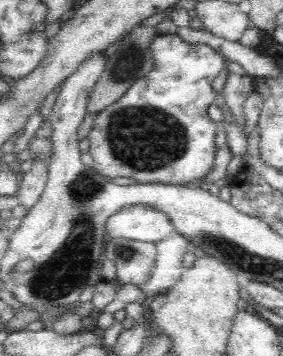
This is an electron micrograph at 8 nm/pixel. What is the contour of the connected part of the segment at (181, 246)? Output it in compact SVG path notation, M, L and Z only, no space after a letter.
M176 232L155 245L158 254L156 269L154 269L150 281L139 285L140 289L145 293L142 298L148 299L146 301L146 311L148 311L147 305L150 299L156 295L162 295L181 279L182 273L186 269L182 263L184 253L192 249L189 242Z

